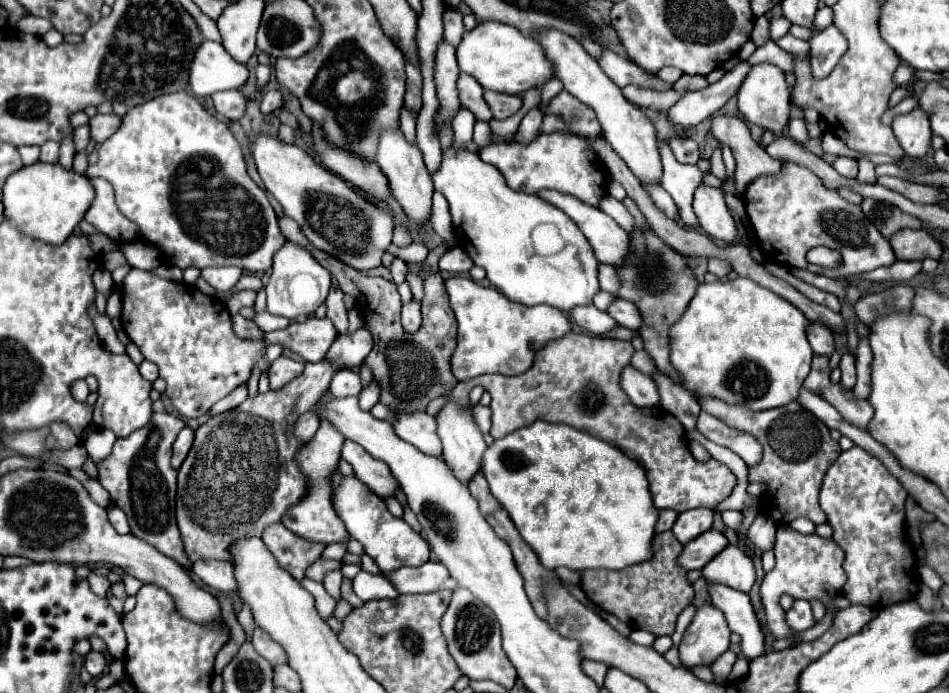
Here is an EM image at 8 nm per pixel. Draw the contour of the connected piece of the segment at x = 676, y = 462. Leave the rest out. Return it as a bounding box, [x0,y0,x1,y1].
[451,332,737,512]

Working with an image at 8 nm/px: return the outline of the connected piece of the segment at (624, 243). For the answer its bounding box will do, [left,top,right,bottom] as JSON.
[537,190,629,266]

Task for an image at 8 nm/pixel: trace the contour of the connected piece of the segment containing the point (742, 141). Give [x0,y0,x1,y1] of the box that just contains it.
[711,116,781,198]

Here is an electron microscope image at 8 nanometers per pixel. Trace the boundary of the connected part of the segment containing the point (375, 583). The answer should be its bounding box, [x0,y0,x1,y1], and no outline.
[353,570,399,600]

